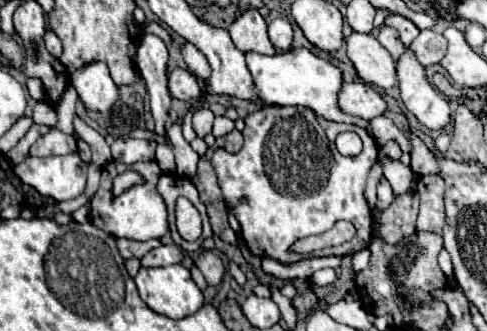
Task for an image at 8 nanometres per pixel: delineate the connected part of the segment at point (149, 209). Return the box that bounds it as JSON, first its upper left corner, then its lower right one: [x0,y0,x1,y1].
[90,162,168,240]

